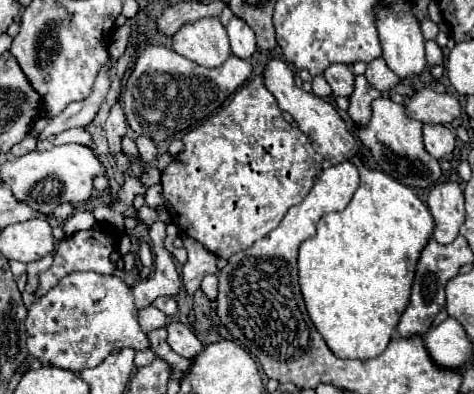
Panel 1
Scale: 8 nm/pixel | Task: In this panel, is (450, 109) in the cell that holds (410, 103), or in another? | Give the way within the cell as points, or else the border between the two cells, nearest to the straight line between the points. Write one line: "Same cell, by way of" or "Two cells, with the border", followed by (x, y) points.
Same cell, by way of (436, 102)

